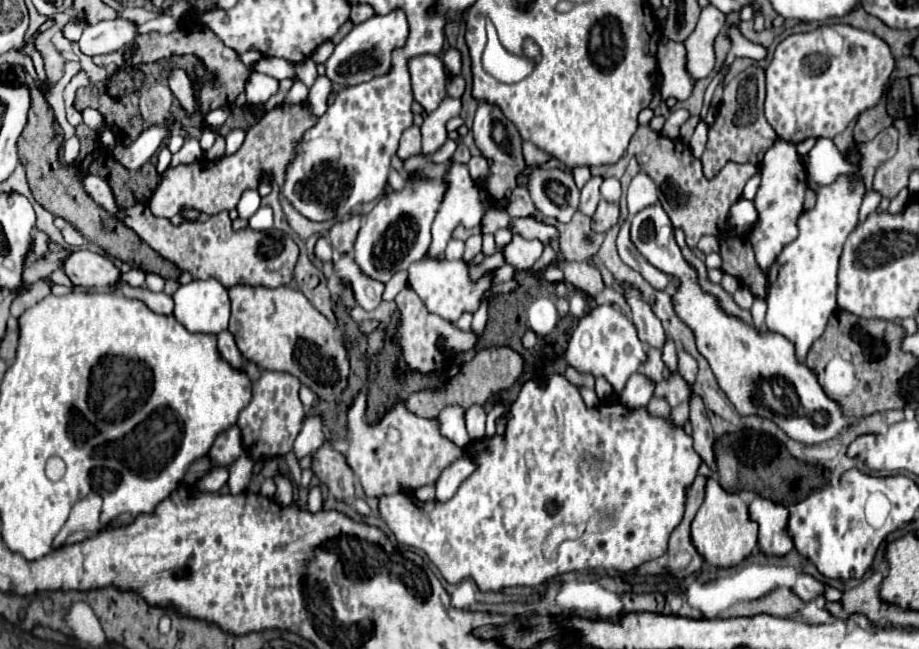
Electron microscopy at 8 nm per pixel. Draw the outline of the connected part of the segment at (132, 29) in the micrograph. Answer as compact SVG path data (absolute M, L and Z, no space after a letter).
M117 17L111 21L99 21L97 25L85 25L83 35L79 39L81 51L87 55L113 53L123 45L131 43L137 37L137 23L125 17Z

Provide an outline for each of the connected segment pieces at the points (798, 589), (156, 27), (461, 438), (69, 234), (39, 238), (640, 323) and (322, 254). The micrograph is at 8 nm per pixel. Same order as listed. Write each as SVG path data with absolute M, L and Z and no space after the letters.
M799 573L795 579L795 585L791 587L791 591L797 597L801 597L803 601L813 601L817 595L823 595L823 589L825 589L825 585L809 573Z
M161 15L161 17L157 17L157 19L153 19L153 21L145 23L145 25L141 25L141 27L139 27L139 33L149 33L149 31L171 33L171 31L175 31L177 27L179 27L179 23L177 23L173 17L169 17L169 15Z
M449 405L437 415L439 431L449 441L453 441L459 447L467 447L471 443L467 429L465 429L465 407L461 405Z
M69 223L65 225L65 229L63 229L61 233L63 233L63 239L65 239L65 243L67 243L69 247L85 247L85 245L87 245L85 237L83 237L75 227L71 227Z
M35 231L35 235L33 235L33 247L31 247L29 255L27 255L27 263L25 265L31 265L41 255L45 255L47 253L47 243L49 243L49 237L43 231Z
M625 287L625 297L631 305L631 313L633 313L633 325L637 327L637 333L639 333L639 339L655 349L663 349L667 337L665 337L665 331L661 327L661 321L653 315L651 307L641 299L641 293L639 289L627 289Z
M321 235L321 237L317 239L315 249L313 249L313 255L315 255L321 263L325 263L325 261L331 261L331 263L333 263L333 249L331 249L331 243L329 243L329 239L327 239L325 235Z

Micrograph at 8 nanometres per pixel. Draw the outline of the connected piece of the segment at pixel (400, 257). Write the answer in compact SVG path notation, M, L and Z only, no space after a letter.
M411 175L411 185L407 185L403 191L383 195L373 211L369 215L363 215L355 241L355 263L367 277L387 283L397 271L407 269L411 263L425 257L431 245L429 229L441 205L445 189L445 181L429 181Z

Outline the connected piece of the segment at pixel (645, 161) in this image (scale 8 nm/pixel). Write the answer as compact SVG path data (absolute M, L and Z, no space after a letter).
M639 127L629 143L627 155L615 165L601 167L601 175L603 177L609 177L609 175L621 177L625 171L625 159L629 159L629 151L633 151L641 169L655 181L657 195L659 195L663 209L671 217L671 223L685 231L685 239L691 249L695 249L697 241L703 235L725 235L729 207L741 197L741 191L743 191L747 179L759 171L759 167L751 165L751 163L747 163L747 165L727 163L713 179L707 179L703 175L701 161L693 157L693 151L689 145L685 145L683 141L677 141L677 139L671 141L671 139L663 137L661 133L655 133L649 127Z

